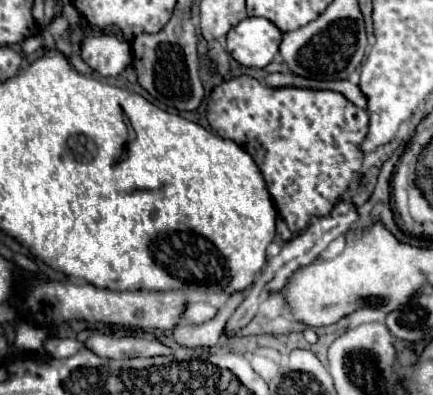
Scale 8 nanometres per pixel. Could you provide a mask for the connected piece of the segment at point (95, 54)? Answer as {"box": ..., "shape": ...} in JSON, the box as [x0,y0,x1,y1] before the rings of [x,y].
{"box":[81,35,131,77],"shape":[[[115,35],[87,37],[81,43],[81,57],[89,63],[101,77],[119,75],[131,65],[131,45]]]}

